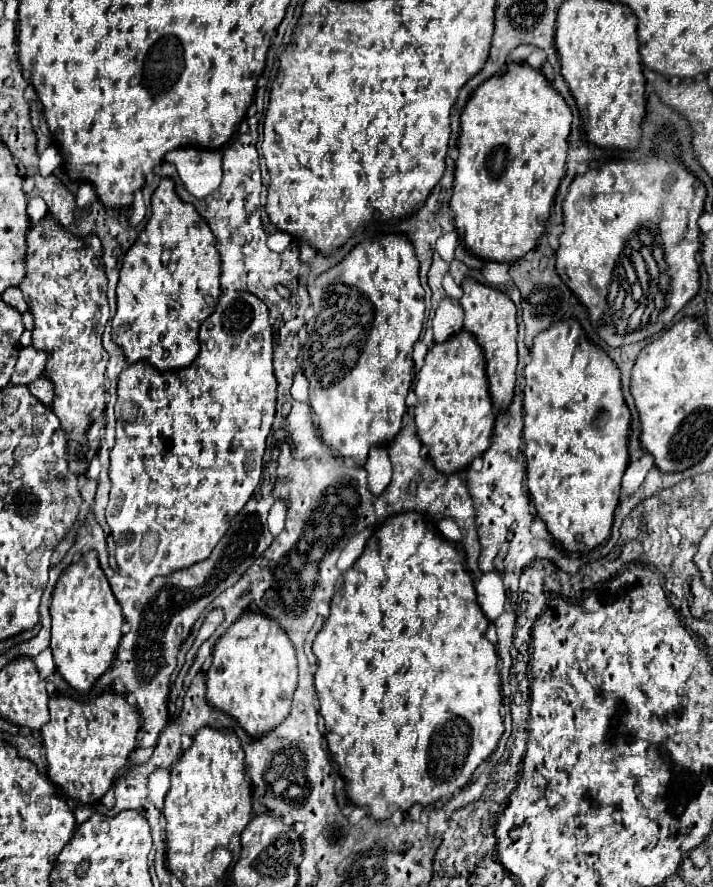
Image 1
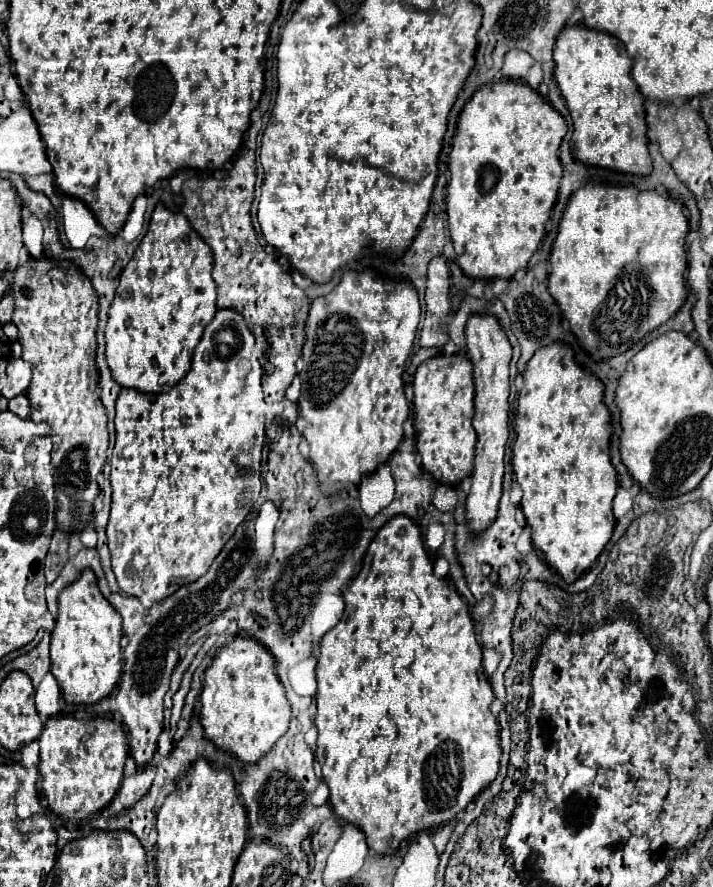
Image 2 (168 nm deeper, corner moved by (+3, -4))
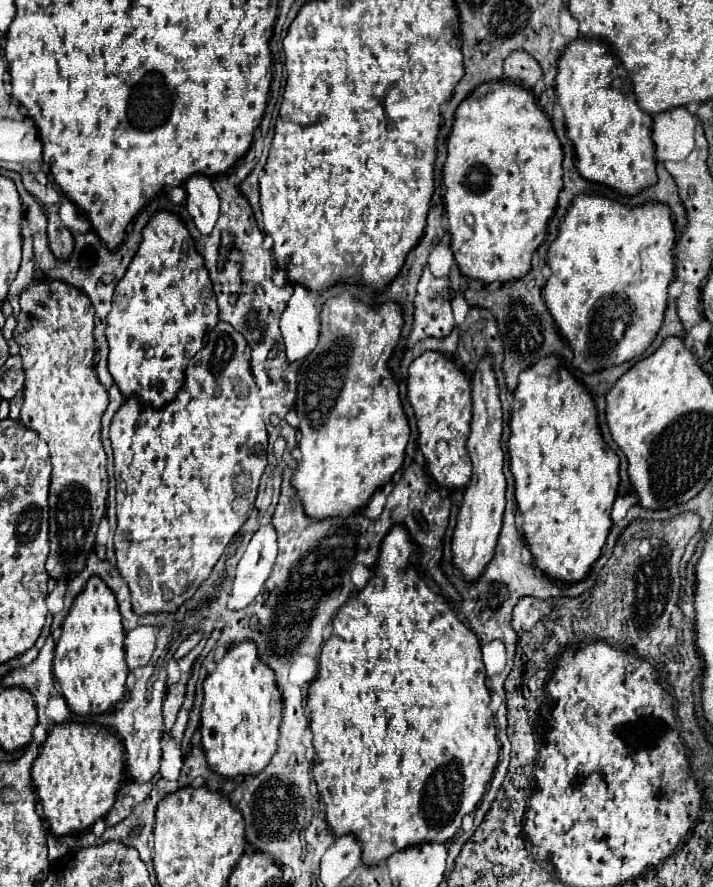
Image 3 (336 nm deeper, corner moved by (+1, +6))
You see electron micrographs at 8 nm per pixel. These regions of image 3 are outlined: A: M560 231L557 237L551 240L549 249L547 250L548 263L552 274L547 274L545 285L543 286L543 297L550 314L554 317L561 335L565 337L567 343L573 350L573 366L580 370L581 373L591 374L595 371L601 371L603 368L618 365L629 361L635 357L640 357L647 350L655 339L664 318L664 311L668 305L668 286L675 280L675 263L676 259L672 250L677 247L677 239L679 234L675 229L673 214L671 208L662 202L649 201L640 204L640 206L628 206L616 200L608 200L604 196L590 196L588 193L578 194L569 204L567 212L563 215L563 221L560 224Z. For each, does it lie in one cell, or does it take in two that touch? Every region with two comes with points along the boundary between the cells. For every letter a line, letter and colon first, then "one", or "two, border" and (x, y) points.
A: one

